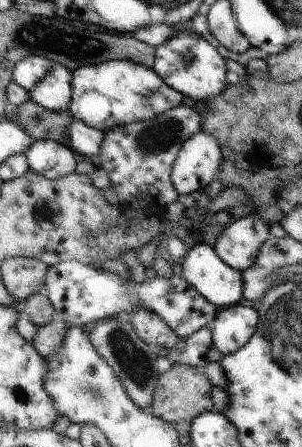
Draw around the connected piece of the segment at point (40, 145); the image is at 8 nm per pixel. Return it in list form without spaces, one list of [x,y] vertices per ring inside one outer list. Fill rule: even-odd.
[[[36,140],[24,152],[29,168],[48,179],[69,176],[76,171],[76,154],[61,143],[50,140]]]

